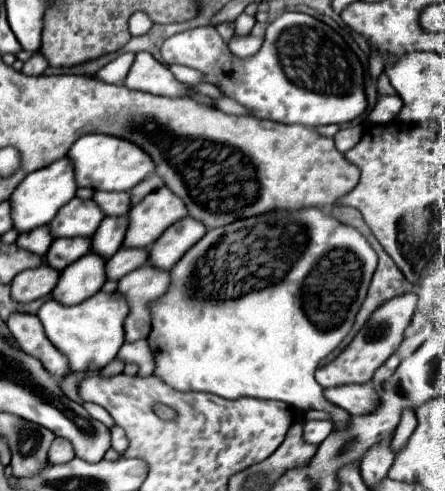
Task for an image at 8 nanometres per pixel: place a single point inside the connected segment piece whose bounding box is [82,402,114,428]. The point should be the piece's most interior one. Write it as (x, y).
(94, 410)

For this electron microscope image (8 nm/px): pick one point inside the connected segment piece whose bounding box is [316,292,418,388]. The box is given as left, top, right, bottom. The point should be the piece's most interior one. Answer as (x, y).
(379, 339)

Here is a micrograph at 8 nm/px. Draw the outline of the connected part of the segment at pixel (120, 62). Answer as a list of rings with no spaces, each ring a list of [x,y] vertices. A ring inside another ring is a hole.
[[[124,52],[124,54],[120,54],[116,60],[112,60],[110,64],[106,64],[104,68],[100,68],[94,76],[96,76],[98,80],[112,82],[112,84],[122,82],[122,80],[126,78],[126,74],[128,74],[128,70],[130,70],[134,58],[136,58],[134,52]]]

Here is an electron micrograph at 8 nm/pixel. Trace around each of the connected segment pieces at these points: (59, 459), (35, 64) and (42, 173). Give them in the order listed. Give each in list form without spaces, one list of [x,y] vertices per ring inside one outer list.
[[[54,438],[50,450],[48,450],[48,462],[50,464],[62,464],[72,460],[74,456],[74,448],[66,438]]]
[[[36,52],[28,62],[24,62],[22,72],[24,72],[26,76],[40,76],[46,66],[48,66],[48,62],[44,60],[44,56],[42,56],[40,52]]]
[[[60,158],[56,162],[52,162],[50,166],[46,168],[40,168],[32,174],[28,174],[18,186],[16,190],[12,192],[10,196],[10,206],[12,206],[12,226],[16,232],[30,232],[38,226],[44,226],[48,224],[60,206],[64,206],[66,202],[70,202],[76,194],[76,182],[74,182],[74,172],[72,172],[72,166],[68,162],[68,158]]]

